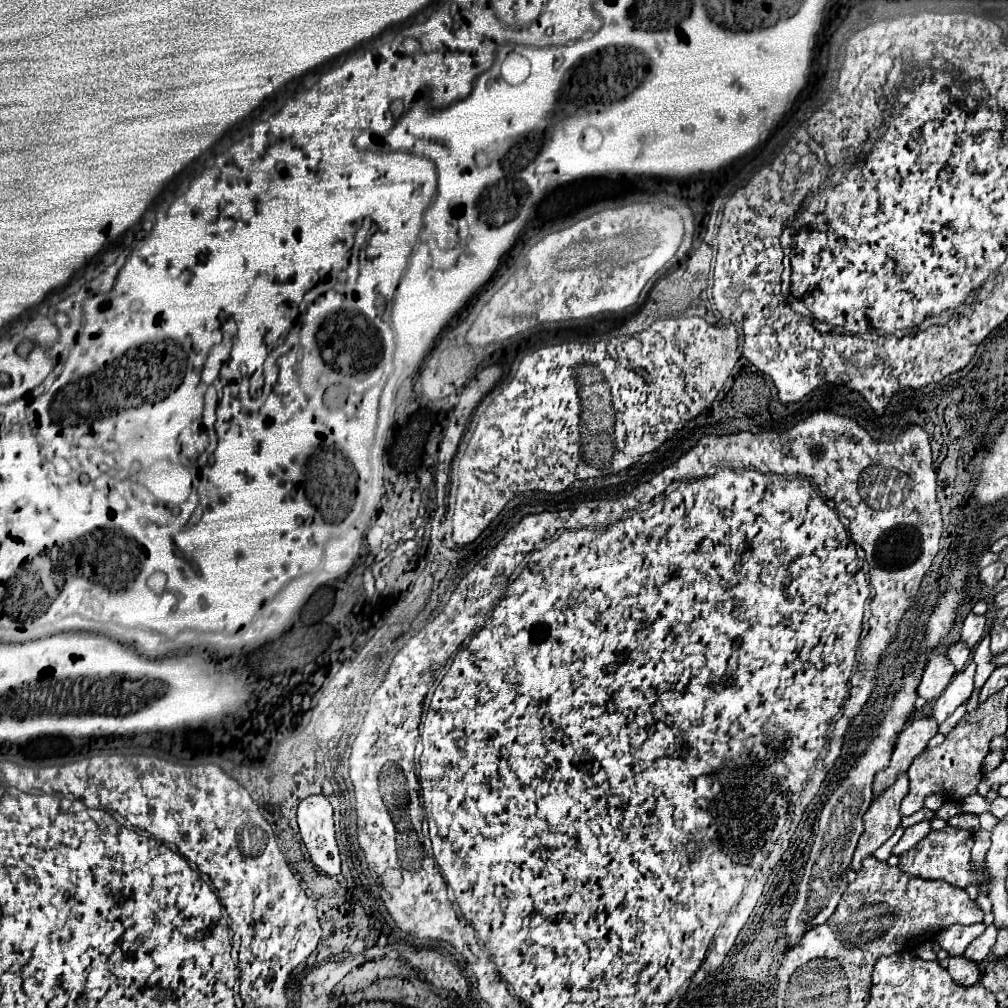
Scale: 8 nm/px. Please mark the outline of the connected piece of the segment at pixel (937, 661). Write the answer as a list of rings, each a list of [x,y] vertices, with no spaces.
[[[931,654],[925,664],[921,684],[917,686],[917,696],[925,700],[935,700],[947,688],[955,672],[955,666],[945,654]]]

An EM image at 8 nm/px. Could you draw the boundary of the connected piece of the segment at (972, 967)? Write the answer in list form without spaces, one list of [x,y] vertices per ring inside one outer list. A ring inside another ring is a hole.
[[[965,954],[949,956],[949,968],[947,970],[953,976],[953,980],[961,986],[973,986],[981,976],[981,966],[973,960],[965,958]]]

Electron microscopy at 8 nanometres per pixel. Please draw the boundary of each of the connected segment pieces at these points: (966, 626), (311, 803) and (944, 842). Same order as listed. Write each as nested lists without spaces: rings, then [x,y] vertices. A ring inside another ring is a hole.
[[[973,612],[967,614],[961,628],[961,642],[969,644],[969,648],[975,648],[983,636],[983,630],[985,630],[985,616],[975,616]]]
[[[321,794],[307,796],[297,808],[297,824],[311,860],[325,874],[339,874],[341,858],[335,842],[331,802]]]
[[[947,824],[943,830],[931,830],[915,848],[907,850],[905,854],[901,854],[899,866],[901,870],[919,876],[919,878],[927,878],[927,880],[945,880],[957,888],[965,888],[969,884],[975,882],[985,882],[985,874],[973,874],[969,862],[971,862],[971,846],[973,846],[973,834],[961,828],[955,828],[951,824]]]

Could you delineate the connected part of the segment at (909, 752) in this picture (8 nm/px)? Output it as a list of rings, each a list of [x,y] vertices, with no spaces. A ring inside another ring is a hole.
[[[915,718],[901,734],[897,736],[889,766],[875,776],[873,796],[881,796],[887,786],[891,786],[899,774],[907,772],[913,758],[927,746],[927,740],[937,734],[937,724],[931,718]]]

